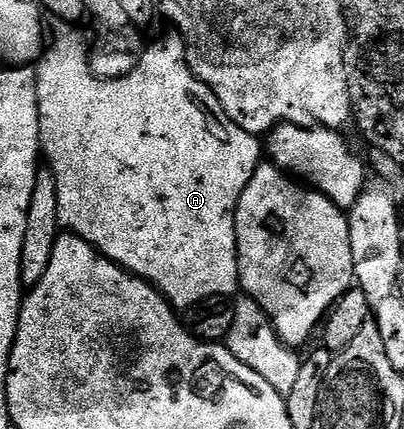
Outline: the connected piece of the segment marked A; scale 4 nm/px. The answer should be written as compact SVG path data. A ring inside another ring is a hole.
M53 23L53 26L48 26L47 29L47 48L44 50L43 56L36 66L37 70L37 102L39 103L39 135L41 136L41 152L44 160L49 160L48 168L51 170L53 178L55 179L55 187L59 191L59 226L62 230L75 234L76 237L81 237L89 244L90 247L96 249L97 252L102 253L109 261L114 261L119 268L133 273L136 277L141 277L144 281L148 281L157 290L169 300L170 305L177 311L188 311L194 305L198 305L201 301L210 301L212 297L220 297L222 299L232 298L233 292L238 292L241 283L241 272L239 271L239 263L237 262L237 236L235 235L235 211L239 199L243 195L243 191L247 187L247 183L251 183L251 175L255 175L257 166L263 161L263 145L261 145L254 134L243 131L243 127L239 127L227 115L227 111L223 111L223 103L219 103L219 99L215 99L215 95L211 91L211 87L207 87L207 83L203 83L193 73L193 68L189 66L189 53L185 40L176 32L168 31L149 50L145 53L145 58L141 61L141 66L130 68L127 75L118 75L112 79L107 77L99 77L96 72L91 71L91 61L89 65L89 53L85 49L81 49L81 37L76 33L74 26L69 23Z

